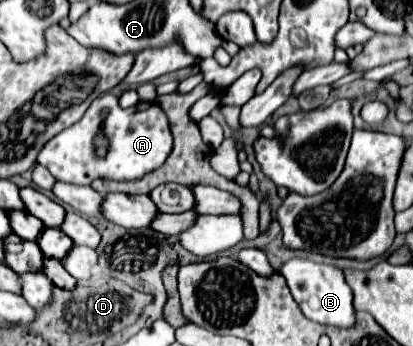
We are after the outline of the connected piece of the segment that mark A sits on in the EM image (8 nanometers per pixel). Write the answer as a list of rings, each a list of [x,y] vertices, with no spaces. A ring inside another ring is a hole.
[[[106,92],[104,96],[96,98],[80,122],[74,126],[62,130],[56,134],[38,154],[38,164],[46,166],[52,176],[56,176],[60,182],[74,182],[80,186],[90,186],[98,178],[116,180],[116,182],[136,182],[144,178],[144,174],[150,174],[152,170],[158,170],[166,158],[172,152],[172,132],[166,112],[156,104],[138,102],[132,108],[120,108],[118,98],[112,92]],[[108,108],[110,114],[106,120],[100,118],[100,110]],[[98,134],[104,134],[108,140],[106,156],[96,154],[94,138]]]

